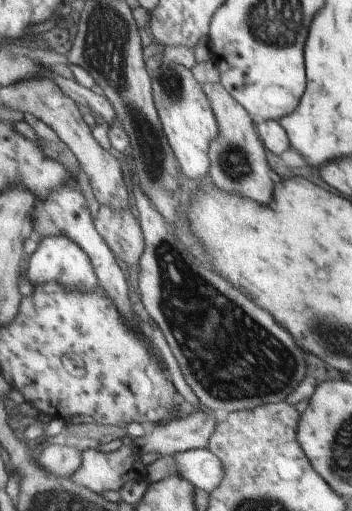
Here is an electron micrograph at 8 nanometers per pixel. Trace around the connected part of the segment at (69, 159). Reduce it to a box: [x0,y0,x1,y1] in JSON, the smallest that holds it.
[24,112,81,174]

